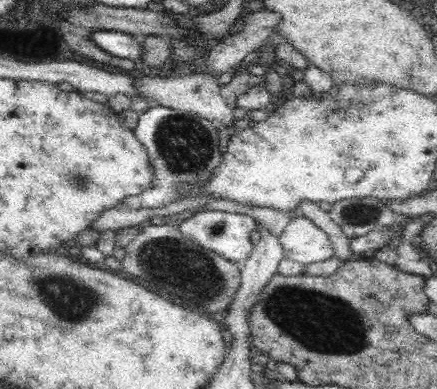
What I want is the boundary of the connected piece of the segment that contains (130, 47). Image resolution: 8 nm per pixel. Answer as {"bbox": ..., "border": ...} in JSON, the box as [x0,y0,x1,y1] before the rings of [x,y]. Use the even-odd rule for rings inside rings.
{"bbox":[89,30,141,65],"border":[[[97,30],[91,32],[89,38],[109,54],[134,61],[141,65],[141,39],[128,33],[118,31]]]}

